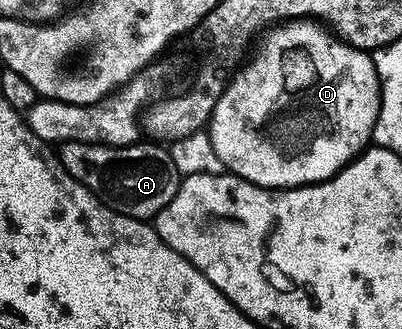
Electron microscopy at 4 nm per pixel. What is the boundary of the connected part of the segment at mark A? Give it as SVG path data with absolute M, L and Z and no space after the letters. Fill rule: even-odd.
M147 140L133 142L130 146L61 142L58 157L65 174L74 176L74 180L81 182L97 200L127 218L155 219L156 213L174 200L182 181L178 168L174 168L171 153Z

